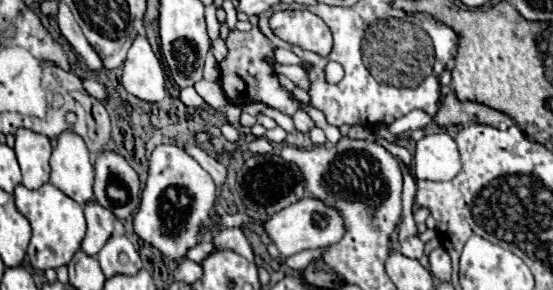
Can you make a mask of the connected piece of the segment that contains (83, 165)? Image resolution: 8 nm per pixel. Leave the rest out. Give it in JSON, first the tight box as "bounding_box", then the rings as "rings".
{"bounding_box":[50,132,94,206],"rings":[[[72,132],[60,134],[52,150],[50,166],[50,182],[60,192],[66,192],[66,196],[82,206],[86,204],[86,200],[94,200],[94,168],[90,164],[86,144],[80,136]]]}

